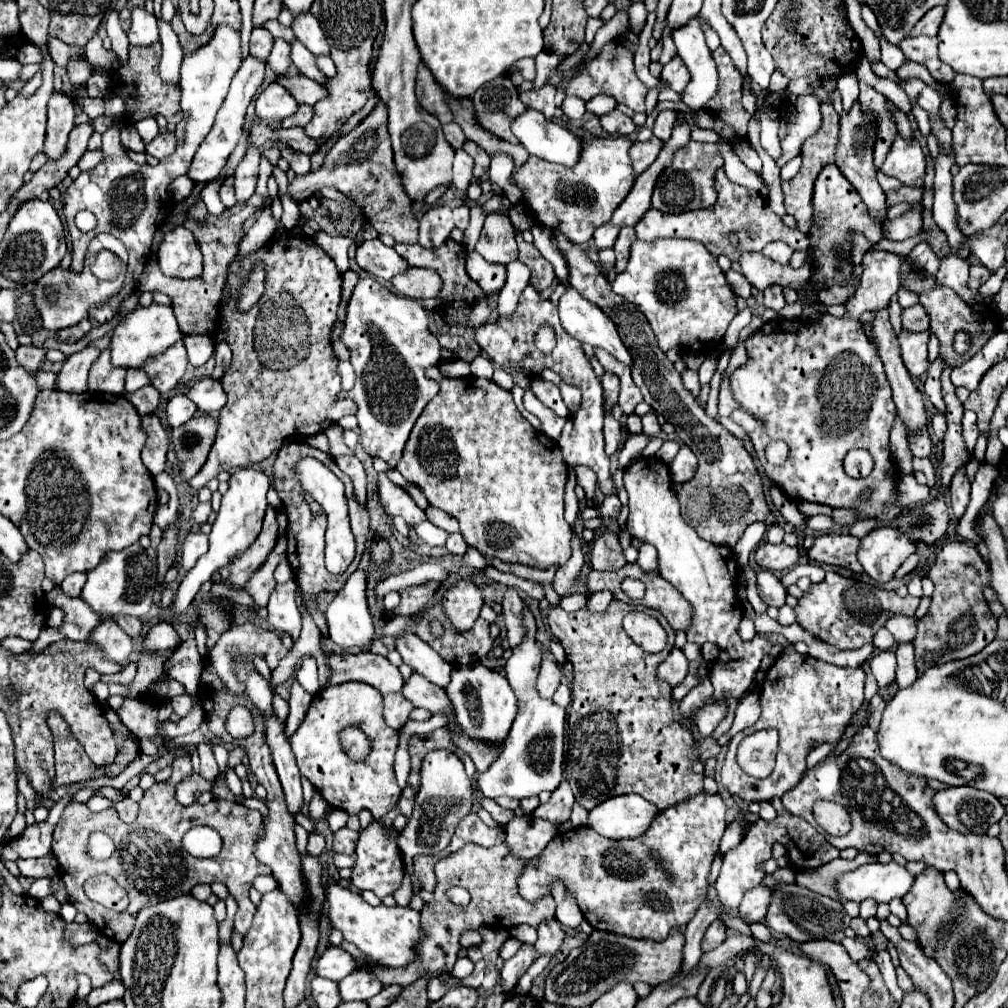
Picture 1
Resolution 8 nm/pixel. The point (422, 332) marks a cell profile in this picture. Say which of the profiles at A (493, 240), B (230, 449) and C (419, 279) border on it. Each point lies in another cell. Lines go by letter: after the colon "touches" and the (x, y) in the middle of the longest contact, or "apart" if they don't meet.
A: apart
B: touches (354, 401)
C: touches (402, 295)

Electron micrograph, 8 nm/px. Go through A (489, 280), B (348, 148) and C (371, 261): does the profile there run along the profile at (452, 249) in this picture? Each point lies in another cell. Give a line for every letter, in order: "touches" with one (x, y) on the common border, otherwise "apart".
A: touches (474, 282)
B: touches (406, 243)
C: touches (400, 256)

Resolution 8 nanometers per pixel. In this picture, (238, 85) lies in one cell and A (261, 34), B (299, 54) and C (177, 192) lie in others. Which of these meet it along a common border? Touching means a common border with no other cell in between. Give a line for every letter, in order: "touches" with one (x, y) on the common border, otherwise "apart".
A: touches (257, 58)
B: apart
C: touches (190, 178)

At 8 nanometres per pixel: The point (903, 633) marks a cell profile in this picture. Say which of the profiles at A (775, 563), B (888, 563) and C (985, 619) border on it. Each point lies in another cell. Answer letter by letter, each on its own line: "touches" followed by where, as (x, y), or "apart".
A: apart
B: apart
C: touches (916, 630)

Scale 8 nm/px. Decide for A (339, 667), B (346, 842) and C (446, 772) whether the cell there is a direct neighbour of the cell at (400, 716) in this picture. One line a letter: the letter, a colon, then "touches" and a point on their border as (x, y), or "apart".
A: touches (391, 692)
B: apart
C: apart

